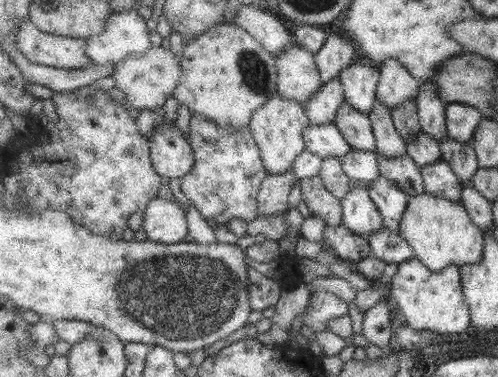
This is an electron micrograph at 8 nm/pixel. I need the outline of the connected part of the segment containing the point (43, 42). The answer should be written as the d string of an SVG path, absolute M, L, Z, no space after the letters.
M31 20L19 26L17 49L35 64L45 68L79 70L94 62L85 53L85 38L71 38L42 32Z

